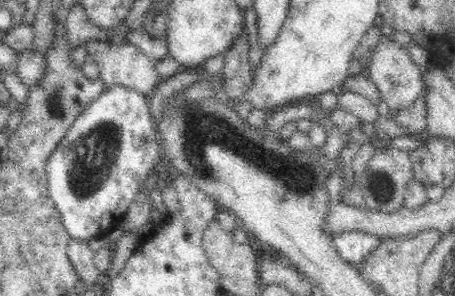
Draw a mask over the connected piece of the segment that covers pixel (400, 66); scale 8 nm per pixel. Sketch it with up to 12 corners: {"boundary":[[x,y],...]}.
{"boundary":[[381,37],[370,79],[391,113],[424,89],[407,48]]}

